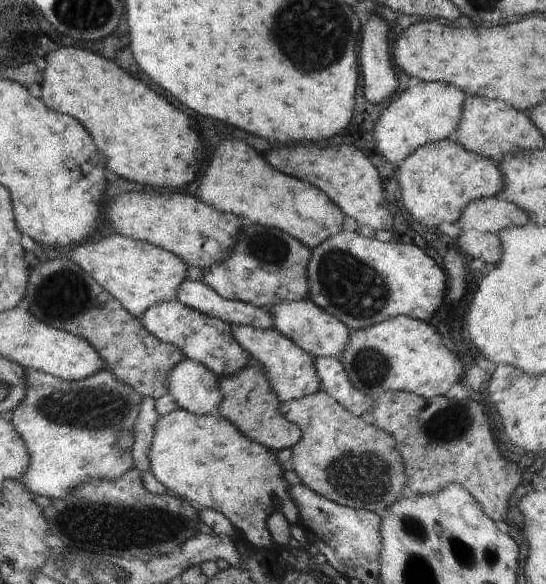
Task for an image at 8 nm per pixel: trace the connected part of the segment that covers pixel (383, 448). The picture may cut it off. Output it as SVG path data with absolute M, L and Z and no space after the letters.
M322 390L302 399L280 402L280 411L302 431L300 441L290 448L293 471L317 495L341 506L379 515L403 498L404 461L392 435L385 430L368 424L362 416L352 415Z

